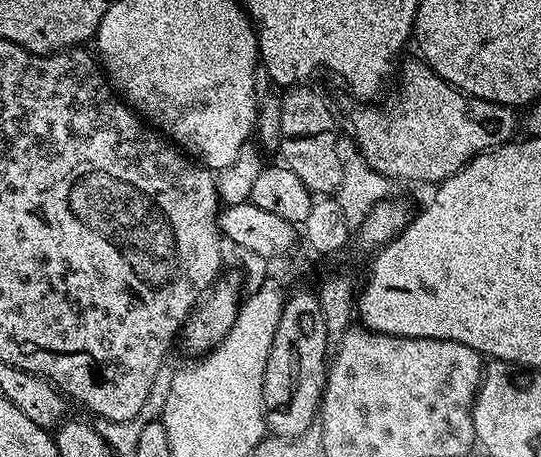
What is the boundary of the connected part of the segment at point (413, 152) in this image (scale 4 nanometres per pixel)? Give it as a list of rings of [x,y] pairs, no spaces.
[[[421,59],[401,66],[399,85],[387,105],[366,103],[350,117],[352,138],[363,159],[380,175],[398,181],[434,181],[441,183],[478,153],[487,153],[498,145],[515,140],[520,117],[509,105],[472,97],[449,85]]]

